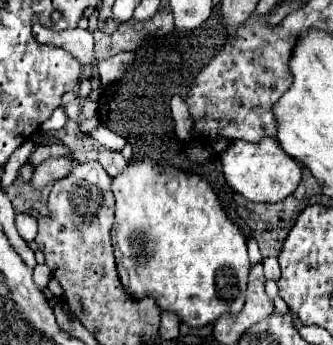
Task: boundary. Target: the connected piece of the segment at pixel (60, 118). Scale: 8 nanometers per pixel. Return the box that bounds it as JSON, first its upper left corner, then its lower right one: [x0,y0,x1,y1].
[42,108,66,132]

